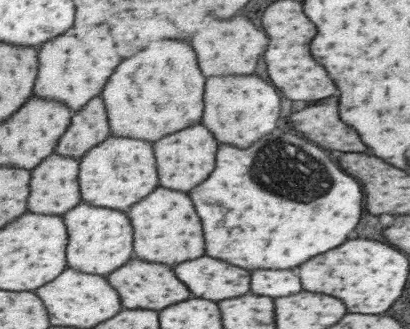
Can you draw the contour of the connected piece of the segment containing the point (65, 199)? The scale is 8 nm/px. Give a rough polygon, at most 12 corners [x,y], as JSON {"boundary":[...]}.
{"boundary":[[51,154],[32,170],[28,212],[63,216],[83,196],[80,161]]}

